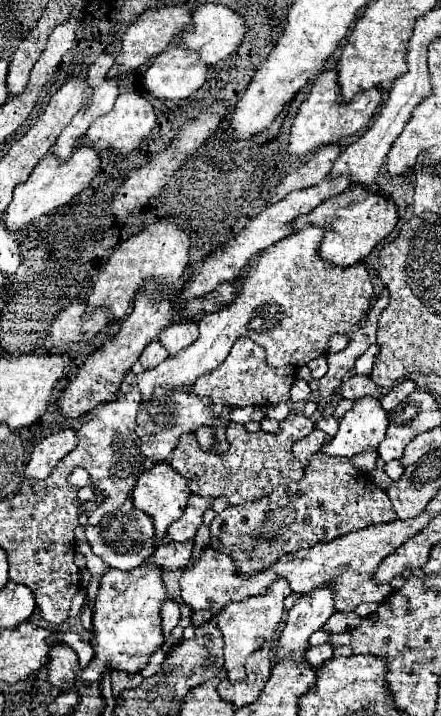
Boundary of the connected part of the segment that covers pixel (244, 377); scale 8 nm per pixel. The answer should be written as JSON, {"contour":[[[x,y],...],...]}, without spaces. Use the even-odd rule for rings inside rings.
{"contour":[[[239,338],[225,362],[199,376],[197,382],[191,386],[191,390],[197,396],[207,396],[213,400],[213,408],[217,416],[221,414],[221,406],[267,406],[267,404],[279,404],[279,402],[289,402],[289,390],[296,379],[296,369],[293,366],[282,368],[271,368],[265,362],[265,350],[257,346],[251,338]]]}

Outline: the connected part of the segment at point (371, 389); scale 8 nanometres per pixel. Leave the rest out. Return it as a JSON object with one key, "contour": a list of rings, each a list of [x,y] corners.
{"contour":[[[353,374],[351,378],[347,378],[343,384],[341,384],[341,396],[347,398],[347,400],[357,400],[361,396],[385,396],[385,390],[375,386],[373,380],[369,376],[361,376],[361,374]]]}

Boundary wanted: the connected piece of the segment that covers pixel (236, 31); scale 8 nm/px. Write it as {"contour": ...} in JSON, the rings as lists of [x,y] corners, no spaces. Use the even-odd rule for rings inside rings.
{"contour":[[[203,4],[193,12],[193,30],[181,36],[181,44],[201,52],[201,60],[205,64],[217,64],[219,60],[231,56],[237,50],[237,46],[245,38],[245,32],[247,32],[247,24],[243,16],[239,16],[237,12],[233,12],[223,4]]]}

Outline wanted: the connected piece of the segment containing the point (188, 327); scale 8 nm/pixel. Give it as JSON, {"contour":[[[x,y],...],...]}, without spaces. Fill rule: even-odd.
{"contour":[[[185,322],[185,324],[171,324],[161,332],[161,344],[169,350],[171,356],[175,356],[179,350],[187,348],[193,344],[199,336],[199,328],[195,322]]]}

